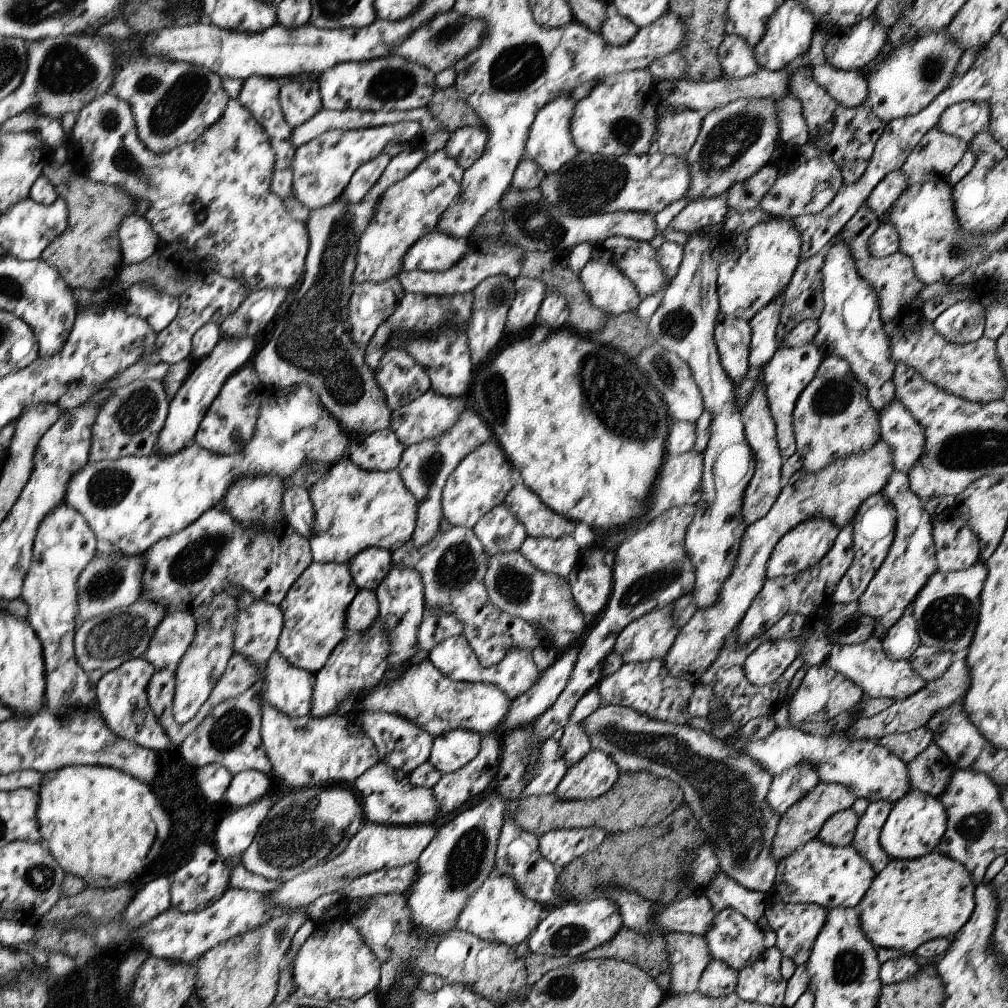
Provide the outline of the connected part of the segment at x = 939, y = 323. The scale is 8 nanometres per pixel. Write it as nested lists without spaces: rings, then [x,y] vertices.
[[[959,300],[941,312],[932,325],[948,342],[964,344],[983,337],[984,322],[984,308],[980,303]]]

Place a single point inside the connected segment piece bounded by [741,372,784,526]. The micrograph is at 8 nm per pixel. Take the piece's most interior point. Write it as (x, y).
(762, 491)

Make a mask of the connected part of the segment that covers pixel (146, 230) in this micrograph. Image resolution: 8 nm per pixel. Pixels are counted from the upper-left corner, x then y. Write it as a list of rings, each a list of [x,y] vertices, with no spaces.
[[[128,214],[121,220],[118,236],[122,242],[124,264],[138,264],[150,258],[162,245],[159,236],[144,217]]]

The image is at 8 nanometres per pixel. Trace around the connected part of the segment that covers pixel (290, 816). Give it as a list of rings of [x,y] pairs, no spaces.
[[[351,786],[306,787],[286,794],[272,806],[268,820],[244,853],[242,864],[248,872],[266,880],[289,881],[342,854],[365,822],[364,810]]]

